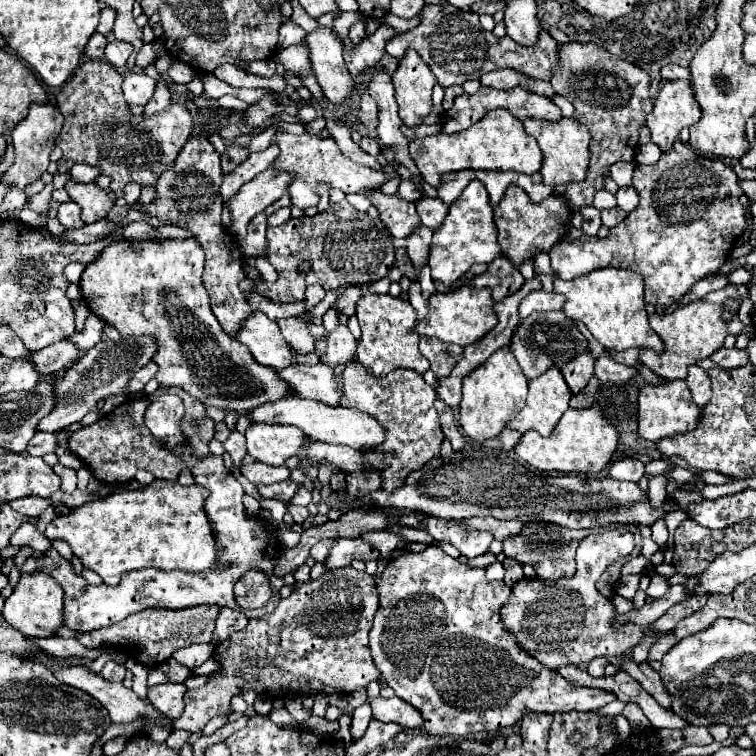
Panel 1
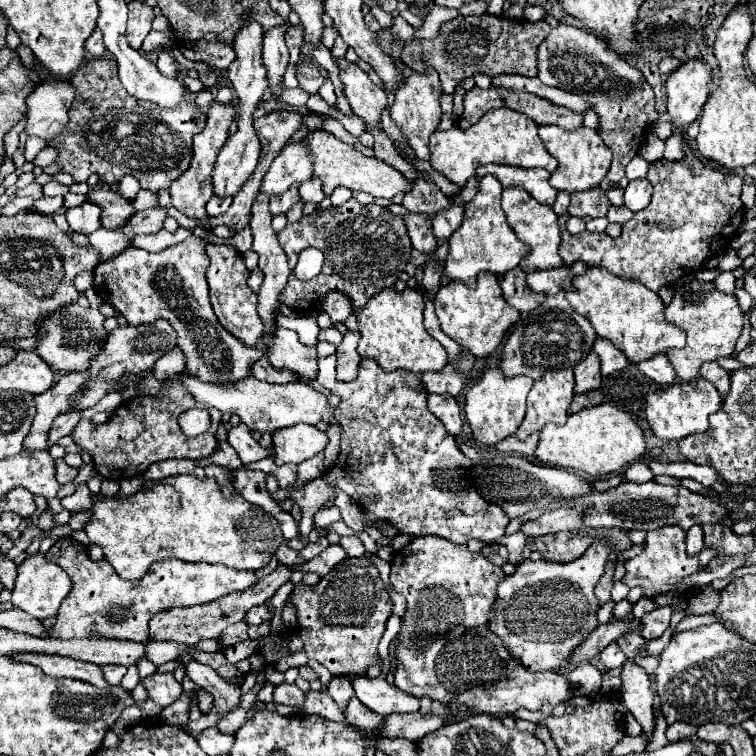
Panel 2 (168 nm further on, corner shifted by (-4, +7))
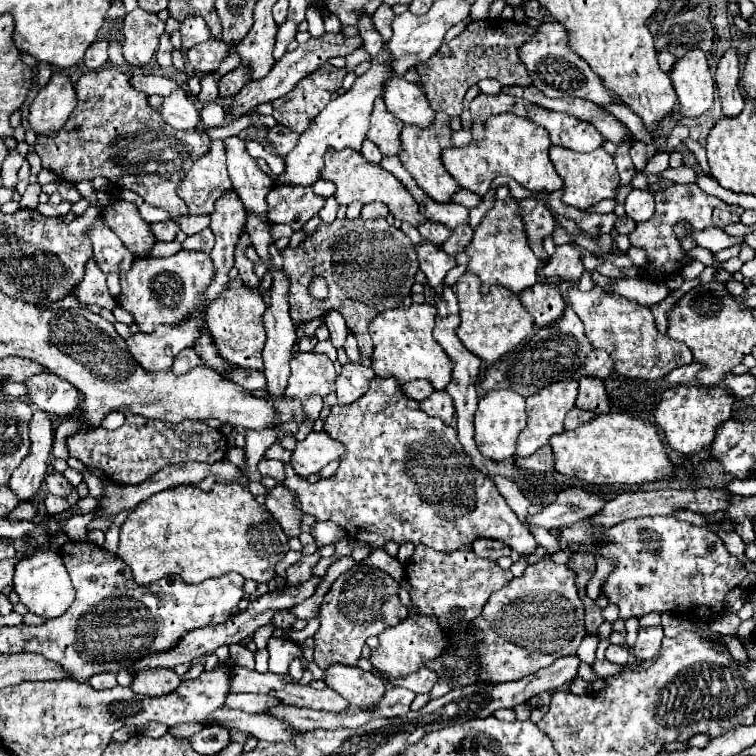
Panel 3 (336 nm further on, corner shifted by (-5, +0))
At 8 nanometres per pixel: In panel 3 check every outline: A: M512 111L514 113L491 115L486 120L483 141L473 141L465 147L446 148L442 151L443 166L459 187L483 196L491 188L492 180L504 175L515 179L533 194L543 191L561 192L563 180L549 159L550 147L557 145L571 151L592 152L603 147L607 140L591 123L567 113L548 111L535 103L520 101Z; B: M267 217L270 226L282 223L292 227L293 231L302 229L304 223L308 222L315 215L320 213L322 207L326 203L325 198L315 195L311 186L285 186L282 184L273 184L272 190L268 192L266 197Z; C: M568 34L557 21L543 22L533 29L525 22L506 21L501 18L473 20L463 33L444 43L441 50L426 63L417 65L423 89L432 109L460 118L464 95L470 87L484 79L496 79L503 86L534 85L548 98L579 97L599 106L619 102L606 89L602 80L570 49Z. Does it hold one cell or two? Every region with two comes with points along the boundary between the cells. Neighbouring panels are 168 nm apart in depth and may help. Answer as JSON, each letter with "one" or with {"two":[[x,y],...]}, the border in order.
{"A":{"two":[[514,113],[525,116],[541,126],[549,135],[552,144]]},"B":"one","C":{"two":[[535,29],[519,47],[518,51],[519,59],[524,65],[532,83]]}}

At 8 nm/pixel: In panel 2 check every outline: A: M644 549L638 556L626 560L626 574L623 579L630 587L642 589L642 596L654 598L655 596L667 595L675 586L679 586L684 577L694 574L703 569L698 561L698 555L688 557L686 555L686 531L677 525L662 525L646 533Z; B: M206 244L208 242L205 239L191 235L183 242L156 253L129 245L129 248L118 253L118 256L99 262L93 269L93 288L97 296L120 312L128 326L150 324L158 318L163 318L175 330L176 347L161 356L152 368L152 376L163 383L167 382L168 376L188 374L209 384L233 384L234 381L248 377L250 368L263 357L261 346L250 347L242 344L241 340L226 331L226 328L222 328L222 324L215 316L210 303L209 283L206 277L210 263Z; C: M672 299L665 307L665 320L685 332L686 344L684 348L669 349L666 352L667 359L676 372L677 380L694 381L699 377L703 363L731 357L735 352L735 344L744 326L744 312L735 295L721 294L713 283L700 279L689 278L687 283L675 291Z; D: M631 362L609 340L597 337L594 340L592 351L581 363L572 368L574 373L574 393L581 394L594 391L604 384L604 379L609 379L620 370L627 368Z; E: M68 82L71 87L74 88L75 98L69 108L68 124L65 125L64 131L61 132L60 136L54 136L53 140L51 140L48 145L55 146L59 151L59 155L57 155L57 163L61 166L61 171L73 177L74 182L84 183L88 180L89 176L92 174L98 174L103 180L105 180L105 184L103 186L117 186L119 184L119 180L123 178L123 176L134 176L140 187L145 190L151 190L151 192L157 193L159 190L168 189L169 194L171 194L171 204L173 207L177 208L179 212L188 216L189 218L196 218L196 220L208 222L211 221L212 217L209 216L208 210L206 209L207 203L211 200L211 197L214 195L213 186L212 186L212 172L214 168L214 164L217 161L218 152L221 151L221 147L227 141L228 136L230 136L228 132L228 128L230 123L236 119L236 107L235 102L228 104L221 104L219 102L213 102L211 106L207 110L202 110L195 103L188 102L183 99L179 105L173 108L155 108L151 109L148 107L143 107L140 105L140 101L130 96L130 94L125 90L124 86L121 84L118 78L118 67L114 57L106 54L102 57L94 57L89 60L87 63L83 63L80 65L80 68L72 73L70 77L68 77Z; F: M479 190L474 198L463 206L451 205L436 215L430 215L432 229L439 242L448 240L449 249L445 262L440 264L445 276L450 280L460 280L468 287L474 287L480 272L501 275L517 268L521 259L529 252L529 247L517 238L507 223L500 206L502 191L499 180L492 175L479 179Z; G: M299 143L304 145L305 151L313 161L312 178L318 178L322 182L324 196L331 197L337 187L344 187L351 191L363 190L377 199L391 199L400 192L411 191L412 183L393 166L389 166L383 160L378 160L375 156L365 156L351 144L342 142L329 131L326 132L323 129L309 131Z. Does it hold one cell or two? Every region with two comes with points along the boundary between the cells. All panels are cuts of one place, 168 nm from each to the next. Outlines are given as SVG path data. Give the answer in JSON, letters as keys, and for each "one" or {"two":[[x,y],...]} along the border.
{"A":"one","B":{"two":[[176,347],[183,352],[184,373]]},"C":"one","D":{"two":[[592,351],[597,355],[599,372],[604,378]]},"E":{"two":[[206,110],[204,128],[191,139],[192,156],[189,165],[168,188]]},"F":{"two":[[464,207],[460,224],[450,234],[448,239]]},"G":"one"}

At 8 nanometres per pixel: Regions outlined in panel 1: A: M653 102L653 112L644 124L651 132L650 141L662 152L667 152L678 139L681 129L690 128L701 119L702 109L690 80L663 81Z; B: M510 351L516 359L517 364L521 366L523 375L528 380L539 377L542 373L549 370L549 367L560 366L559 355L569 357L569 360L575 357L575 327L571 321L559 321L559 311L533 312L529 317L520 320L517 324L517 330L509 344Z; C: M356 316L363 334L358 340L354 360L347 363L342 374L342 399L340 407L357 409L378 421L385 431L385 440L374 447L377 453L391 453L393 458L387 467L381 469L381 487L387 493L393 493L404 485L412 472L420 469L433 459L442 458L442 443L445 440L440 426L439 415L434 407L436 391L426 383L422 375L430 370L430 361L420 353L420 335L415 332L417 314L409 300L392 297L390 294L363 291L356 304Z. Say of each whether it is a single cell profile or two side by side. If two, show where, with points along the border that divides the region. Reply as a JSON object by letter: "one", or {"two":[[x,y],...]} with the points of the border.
{"A":"one","B":"one","C":{"two":[[354,359],[377,376],[384,376],[400,367],[412,369],[421,375]]}}

